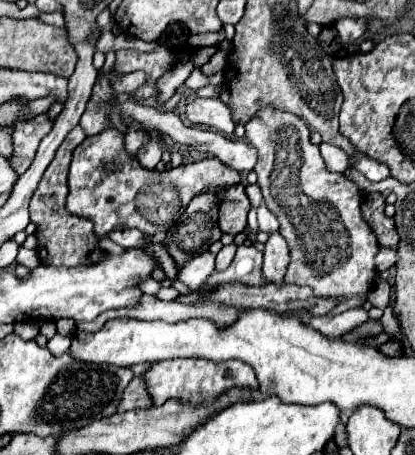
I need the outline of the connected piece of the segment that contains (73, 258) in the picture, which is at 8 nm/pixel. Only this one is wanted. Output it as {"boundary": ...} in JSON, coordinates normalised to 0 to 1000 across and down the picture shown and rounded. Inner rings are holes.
{"boundary":[[[190,275],[157,301],[157,310],[147,314],[147,323],[133,336],[133,349],[123,354],[123,363],[104,380],[99,402],[94,402],[80,437],[75,437],[75,451],[70,451],[75,486],[94,495],[94,503],[89,503],[84,516],[94,525],[89,560],[94,560],[94,569],[99,569],[104,582],[128,582],[128,587],[190,587],[190,582],[214,578],[214,569],[210,569],[214,556],[234,547],[239,521],[224,508],[224,486],[210,481],[210,477],[171,473],[157,459],[157,437],[161,437],[161,424],[166,424],[166,415],[161,415],[166,358],[171,358],[171,345],[176,345],[181,323],[195,319],[195,310],[205,301],[210,297],[200,292],[200,284]],[[219,516],[224,516],[224,538],[219,538]]]}

